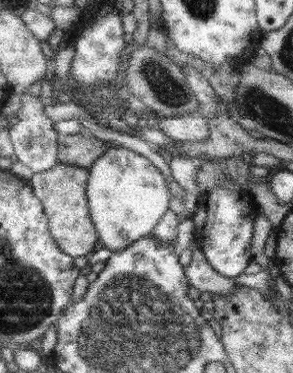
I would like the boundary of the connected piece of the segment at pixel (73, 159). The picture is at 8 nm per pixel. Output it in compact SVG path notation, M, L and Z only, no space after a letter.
M89 133L61 135L59 162L91 168L98 158L111 150L114 142L101 140Z

